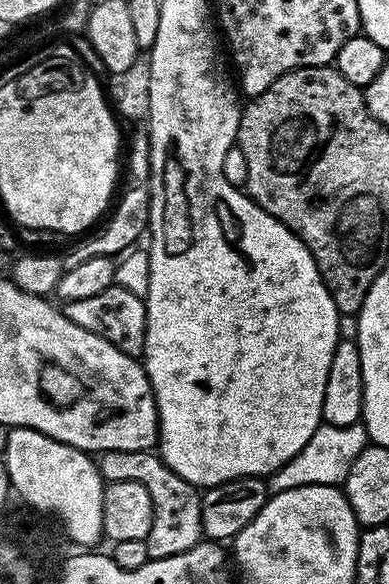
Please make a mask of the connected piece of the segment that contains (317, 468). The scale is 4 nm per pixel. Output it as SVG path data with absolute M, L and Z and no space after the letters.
M323 423L315 430L305 447L293 455L269 477L269 489L272 494L289 491L290 488L309 487L311 484L338 486L346 482L349 467L357 459L357 455L367 447L369 438L367 429L360 423L345 428Z

